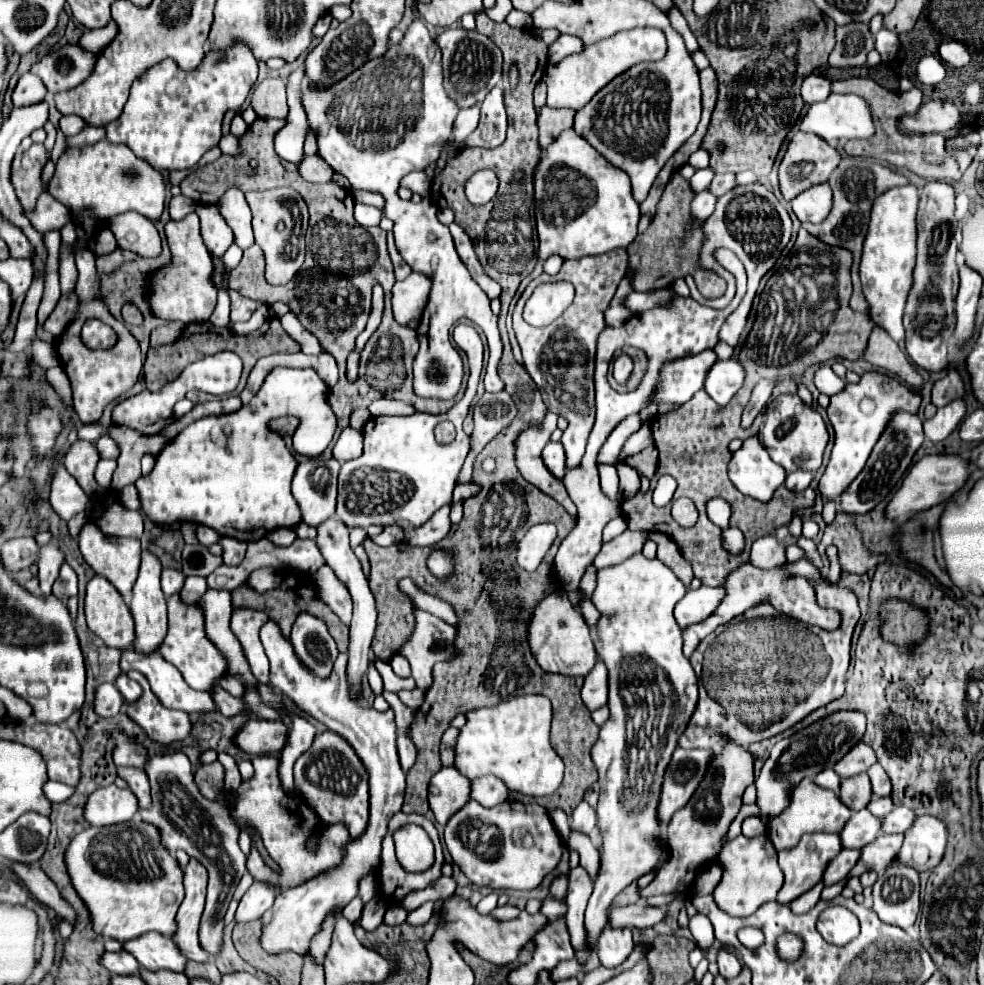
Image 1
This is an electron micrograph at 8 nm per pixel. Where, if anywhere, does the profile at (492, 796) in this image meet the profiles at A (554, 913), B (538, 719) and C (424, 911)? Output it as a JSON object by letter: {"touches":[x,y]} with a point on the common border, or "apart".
{"A":"apart","B":{"touches":[497,777]},"C":"apart"}

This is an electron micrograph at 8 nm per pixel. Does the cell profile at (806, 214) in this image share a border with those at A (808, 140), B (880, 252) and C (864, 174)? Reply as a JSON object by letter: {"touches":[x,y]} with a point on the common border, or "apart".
{"A":{"touches":[807,189]},"B":"apart","C":{"touches":[832,201]}}

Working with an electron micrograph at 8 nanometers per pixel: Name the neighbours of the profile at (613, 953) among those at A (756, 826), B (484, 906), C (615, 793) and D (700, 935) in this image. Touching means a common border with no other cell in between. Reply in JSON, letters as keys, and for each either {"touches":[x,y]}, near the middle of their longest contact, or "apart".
{"A":"apart","B":"apart","C":{"touches":[599,935]},"D":"apart"}

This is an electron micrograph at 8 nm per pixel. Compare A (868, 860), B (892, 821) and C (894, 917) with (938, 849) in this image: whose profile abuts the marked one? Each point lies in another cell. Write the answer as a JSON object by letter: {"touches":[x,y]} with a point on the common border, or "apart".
{"A":{"touches":[901,847]},"B":{"touches":[911,825]},"C":{"touches":[909,866]}}

